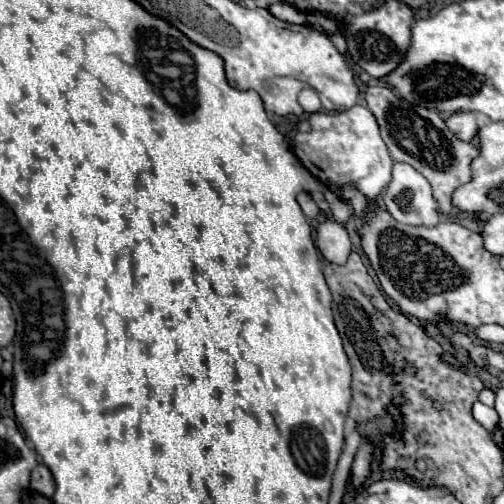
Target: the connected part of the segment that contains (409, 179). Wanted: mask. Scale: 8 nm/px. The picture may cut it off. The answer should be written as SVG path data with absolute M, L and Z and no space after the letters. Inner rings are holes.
M405 162L393 164L393 178L383 200L389 214L403 224L433 226L439 222L431 184Z

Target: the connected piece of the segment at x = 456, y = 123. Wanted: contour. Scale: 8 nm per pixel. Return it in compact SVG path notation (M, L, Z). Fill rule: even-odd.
M457 112L457 114L451 114L447 120L445 120L447 128L455 134L455 138L459 140L473 140L475 134L477 134L477 118L473 112Z

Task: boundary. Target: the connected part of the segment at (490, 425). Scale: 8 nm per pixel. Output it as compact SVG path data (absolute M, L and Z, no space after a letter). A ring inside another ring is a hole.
M475 402L475 404L473 404L473 418L475 418L481 426L485 426L487 430L495 430L497 424L499 424L497 412L495 412L491 406L485 406L485 404L481 404L481 402Z

